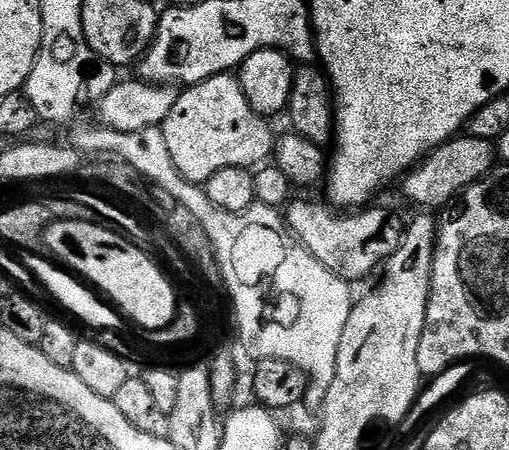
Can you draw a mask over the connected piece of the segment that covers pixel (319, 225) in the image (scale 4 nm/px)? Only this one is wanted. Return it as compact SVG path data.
M293 199L284 207L286 230L304 250L316 257L316 261L320 261L320 265L324 265L324 269L336 273L336 277L345 279L351 285L357 284L357 279L372 274L374 270L377 272L380 264L390 259L400 245L404 219L386 207L367 205L343 213L325 202L309 203L306 199Z

